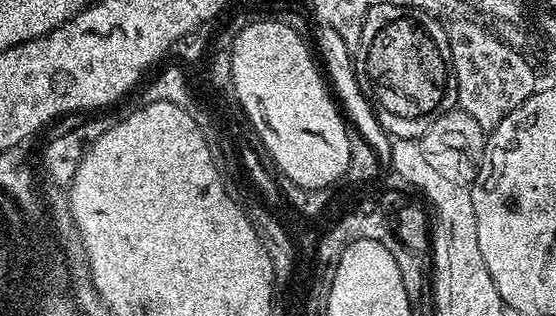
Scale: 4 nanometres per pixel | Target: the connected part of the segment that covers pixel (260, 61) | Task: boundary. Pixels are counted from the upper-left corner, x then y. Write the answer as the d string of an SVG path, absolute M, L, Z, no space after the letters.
M277 19L273 25L257 25L251 20L241 27L246 33L238 29L233 34L234 42L228 49L228 56L234 64L234 81L238 81L238 94L242 101L246 101L246 110L250 117L254 117L256 128L262 129L262 137L266 137L265 152L299 190L313 191L328 187L347 164L346 145L352 140L352 133L320 72L319 62L307 38Z

